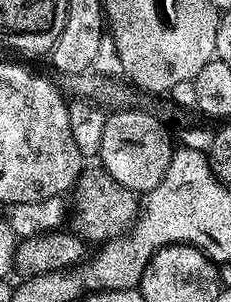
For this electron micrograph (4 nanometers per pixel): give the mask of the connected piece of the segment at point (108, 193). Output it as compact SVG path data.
M102 167L84 168L69 194L69 229L84 243L102 243L120 237L139 214L140 198L129 187L121 187Z

